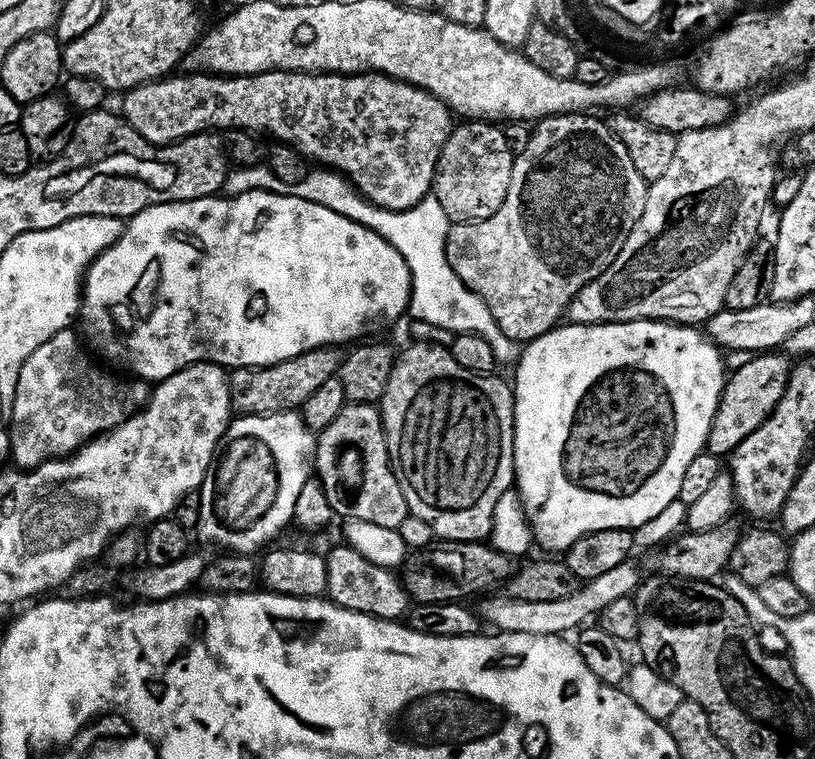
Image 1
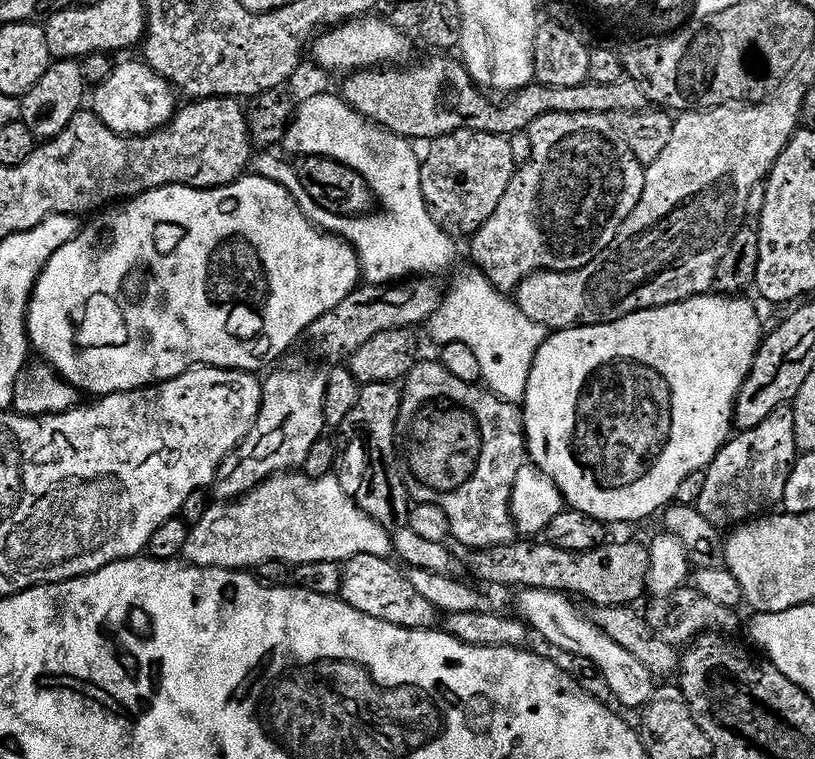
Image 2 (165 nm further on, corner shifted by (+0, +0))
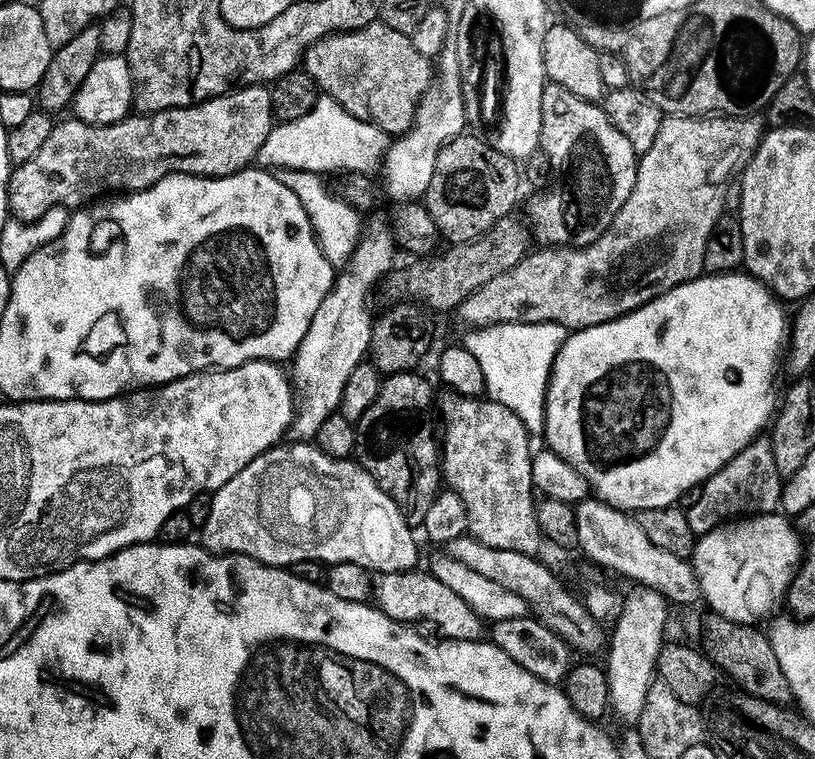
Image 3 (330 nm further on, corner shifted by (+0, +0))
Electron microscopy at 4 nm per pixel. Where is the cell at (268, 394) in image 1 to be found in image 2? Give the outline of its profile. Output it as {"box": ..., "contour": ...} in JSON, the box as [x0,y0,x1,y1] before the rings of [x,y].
{"box":[310,278,442,362],"contour":[[[409,278],[391,286],[357,287],[355,292],[338,302],[334,310],[322,314],[322,318],[312,323],[310,337],[312,336],[313,354],[324,360],[340,362],[351,357],[352,353],[362,346],[366,346],[370,338],[386,330],[415,329],[416,324],[427,325],[429,318],[436,315],[442,299],[442,288],[440,292],[436,283],[432,278]]]}

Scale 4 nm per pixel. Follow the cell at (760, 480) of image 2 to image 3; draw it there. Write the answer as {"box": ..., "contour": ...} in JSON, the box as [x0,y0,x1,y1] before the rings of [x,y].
{"box":[687,438,784,537],"contour":[[[766,438],[756,440],[703,485],[700,503],[687,511],[693,537],[705,536],[731,520],[775,513],[782,504],[783,485],[784,481],[774,464],[771,441]]]}

